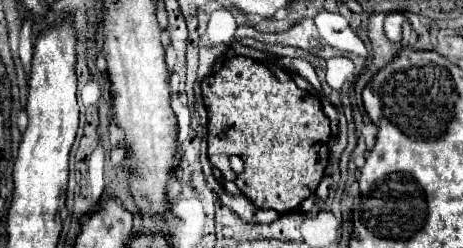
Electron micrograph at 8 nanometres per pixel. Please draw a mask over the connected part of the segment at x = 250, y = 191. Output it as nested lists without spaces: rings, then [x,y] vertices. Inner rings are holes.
[[[251,57],[231,59],[221,71],[205,77],[201,89],[209,111],[209,161],[225,179],[233,181],[259,209],[275,209],[279,213],[287,213],[299,207],[303,199],[315,195],[329,161],[327,143],[331,139],[329,117],[323,113],[319,97],[299,89],[281,67],[263,65]],[[235,153],[245,161],[245,171],[239,175],[229,167],[229,155]]]

